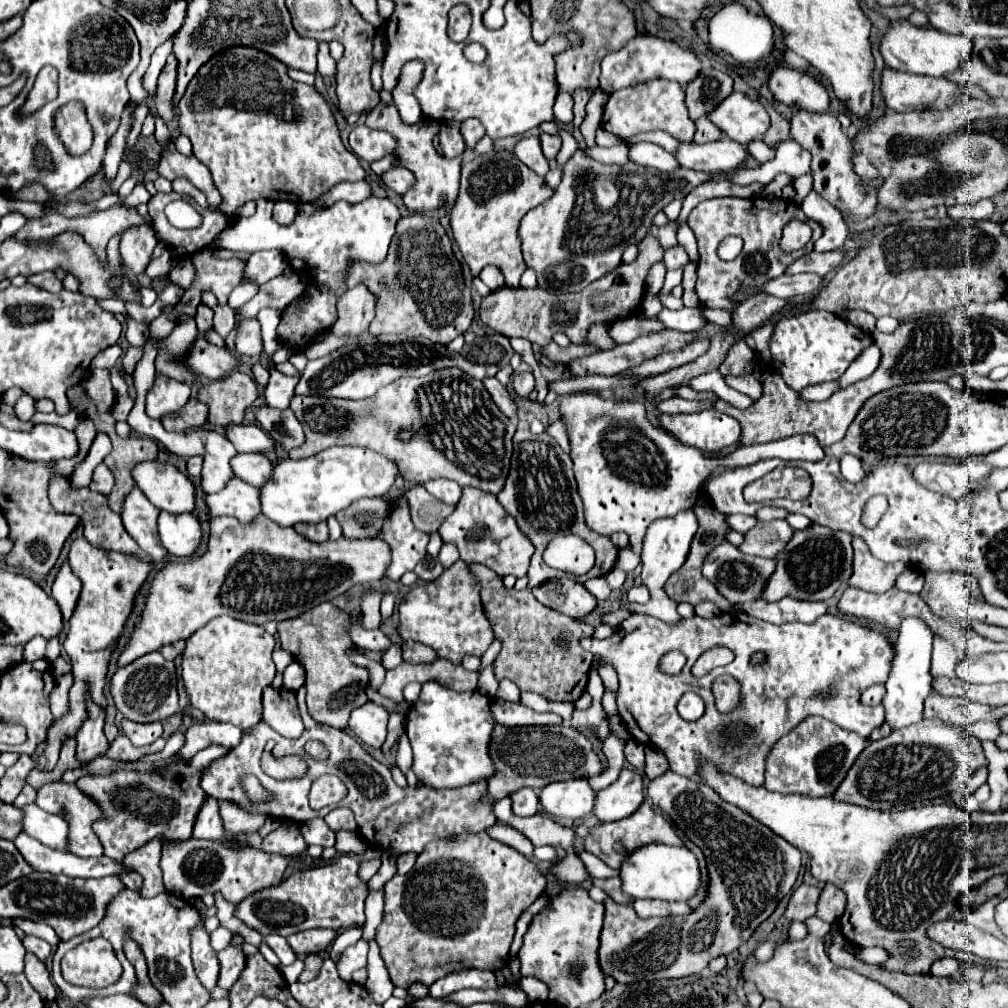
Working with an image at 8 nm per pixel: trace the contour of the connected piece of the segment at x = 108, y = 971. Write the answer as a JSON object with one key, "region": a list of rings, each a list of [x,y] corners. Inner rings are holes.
{"region":[[[97,937],[71,949],[61,961],[61,971],[73,985],[101,989],[113,985],[121,977],[123,967],[111,943]]]}

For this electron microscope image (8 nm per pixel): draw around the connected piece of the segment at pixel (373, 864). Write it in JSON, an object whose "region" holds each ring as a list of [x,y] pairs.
{"region":[[[373,857],[369,861],[361,861],[361,865],[359,865],[359,879],[367,883],[379,871],[379,865],[381,865],[379,857]]]}

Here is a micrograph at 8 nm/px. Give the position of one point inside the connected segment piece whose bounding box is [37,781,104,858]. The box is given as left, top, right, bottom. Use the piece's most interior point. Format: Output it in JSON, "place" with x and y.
{"place":[80,811]}

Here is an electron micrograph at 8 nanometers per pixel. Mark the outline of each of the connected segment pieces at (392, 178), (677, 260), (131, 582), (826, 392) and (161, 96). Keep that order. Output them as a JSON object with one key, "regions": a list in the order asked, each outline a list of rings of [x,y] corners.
{"regions":[[[[395,167],[395,169],[387,171],[381,179],[383,179],[385,185],[387,185],[389,189],[393,189],[397,195],[405,195],[407,189],[411,189],[413,183],[415,183],[415,175],[413,175],[409,169],[405,169],[405,167]]],[[[681,245],[673,247],[673,249],[667,249],[665,251],[665,257],[663,257],[663,263],[667,267],[667,271],[671,269],[679,269],[679,267],[685,267],[689,263],[689,257],[685,253],[685,249]]],[[[79,537],[71,543],[69,549],[69,563],[75,575],[79,575],[83,589],[77,601],[77,607],[69,619],[69,633],[63,643],[67,655],[71,657],[73,663],[73,685],[69,689],[69,709],[65,715],[53,721],[53,725],[47,729],[47,747],[43,749],[41,757],[37,757],[37,771],[51,771],[59,759],[61,743],[67,737],[75,737],[81,725],[87,721],[89,711],[87,711],[87,693],[95,705],[101,709],[107,707],[107,697],[105,697],[105,677],[109,669],[109,659],[117,647],[117,641],[125,629],[125,623],[133,611],[133,601],[143,587],[145,579],[153,571],[153,565],[147,565],[145,561],[117,553],[117,551],[107,551],[101,547],[93,547],[85,537]]],[[[817,383],[799,391],[799,397],[805,401],[823,401],[823,399],[829,399],[829,395],[835,393],[837,389],[839,389],[837,383]]],[[[169,55],[167,57],[167,65],[163,67],[159,81],[157,81],[157,111],[165,121],[173,119],[173,107],[171,107],[171,99],[175,93],[175,71],[177,71],[177,63],[175,57]]]]}

